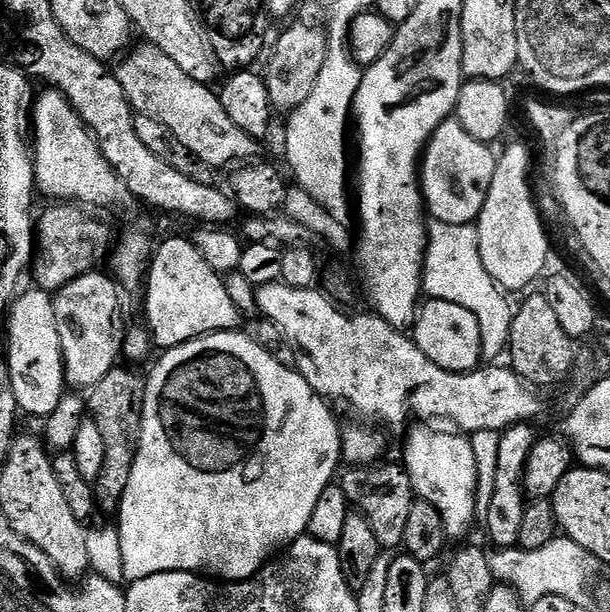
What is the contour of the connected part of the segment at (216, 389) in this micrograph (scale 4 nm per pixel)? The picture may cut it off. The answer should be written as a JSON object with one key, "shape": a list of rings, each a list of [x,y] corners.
{"shape":[[[241,330],[213,332],[209,336],[200,336],[198,340],[188,340],[185,344],[181,344],[177,348],[168,349],[162,356],[165,357],[154,366],[153,373],[147,376],[145,380],[145,405],[139,417],[139,439],[135,444],[135,455],[133,457],[133,465],[131,466],[131,482],[127,482],[127,490],[123,494],[121,507],[119,509],[121,524],[119,523],[117,533],[121,539],[121,549],[123,550],[123,574],[125,575],[125,580],[129,582],[142,580],[151,574],[163,574],[164,572],[195,572],[204,574],[209,578],[216,578],[221,582],[250,580],[255,573],[261,571],[266,564],[270,563],[278,553],[295,543],[299,537],[308,533],[311,513],[315,511],[315,502],[319,502],[319,494],[323,494],[323,490],[334,483],[335,477],[339,472],[337,463],[342,463],[343,460],[341,454],[342,425],[337,425],[337,420],[333,417],[332,410],[325,405],[328,403],[326,403],[322,397],[318,396],[317,391],[306,382],[300,371],[280,364],[262,344],[258,344],[257,341],[253,339],[252,335],[245,333],[244,336]]]}

